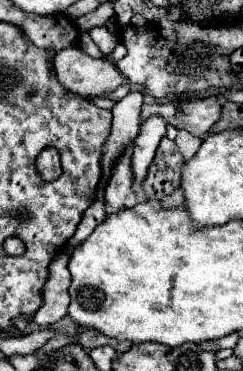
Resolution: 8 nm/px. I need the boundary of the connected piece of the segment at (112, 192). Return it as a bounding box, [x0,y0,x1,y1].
[105,147,139,213]

